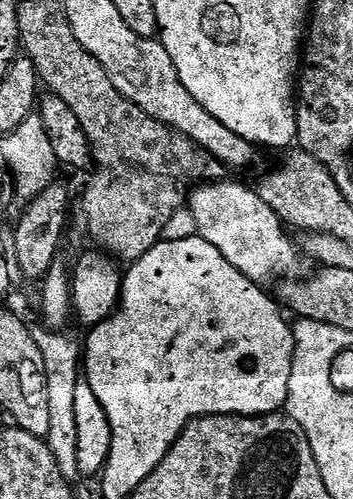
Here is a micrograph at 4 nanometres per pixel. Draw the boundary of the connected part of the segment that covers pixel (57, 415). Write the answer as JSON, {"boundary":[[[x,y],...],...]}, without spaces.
{"boundary":[[[46,331],[50,333],[34,333],[40,356],[44,358],[44,371],[48,383],[48,419],[50,430],[44,439],[49,445],[52,455],[58,464],[58,470],[67,481],[74,483],[79,480],[77,469],[77,431],[75,414],[75,392],[80,378],[80,345],[70,337],[65,337],[62,331]]]}

